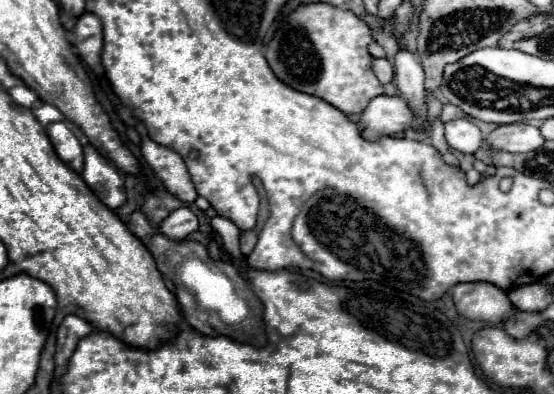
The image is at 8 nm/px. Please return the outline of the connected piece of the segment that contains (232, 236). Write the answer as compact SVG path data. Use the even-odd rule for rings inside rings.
M212 217L210 221L212 229L222 237L222 245L224 249L234 257L234 259L242 259L242 251L238 247L238 235L240 235L240 229L230 221L230 219L224 219L224 217Z

